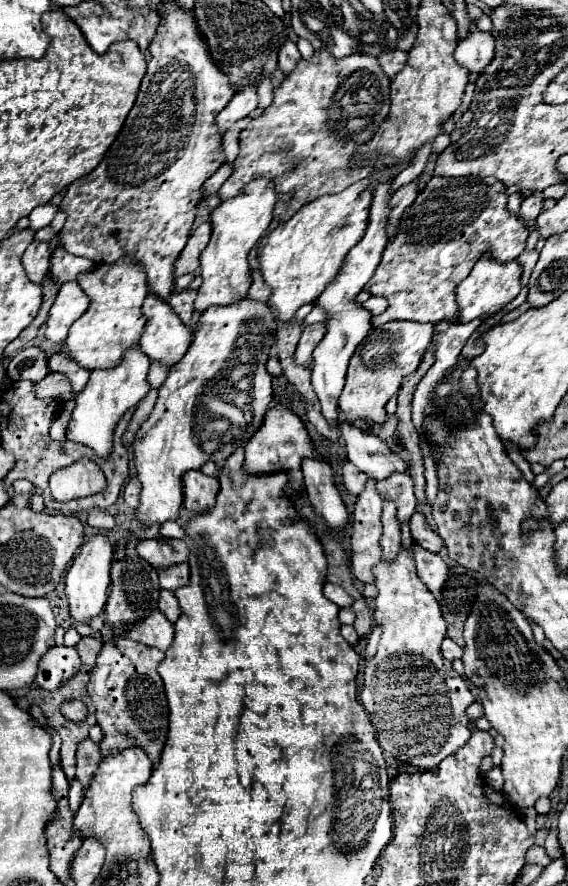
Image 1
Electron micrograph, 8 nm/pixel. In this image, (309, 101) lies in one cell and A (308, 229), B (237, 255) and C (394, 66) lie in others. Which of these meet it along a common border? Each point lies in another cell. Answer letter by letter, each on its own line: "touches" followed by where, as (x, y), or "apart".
A: touches (321, 197)
B: touches (253, 181)
C: touches (382, 70)

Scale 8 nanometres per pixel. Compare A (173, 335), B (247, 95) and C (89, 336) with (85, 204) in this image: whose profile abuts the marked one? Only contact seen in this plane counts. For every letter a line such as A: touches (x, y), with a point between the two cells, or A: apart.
A: touches (157, 295)
B: touches (220, 111)
C: touches (136, 263)

